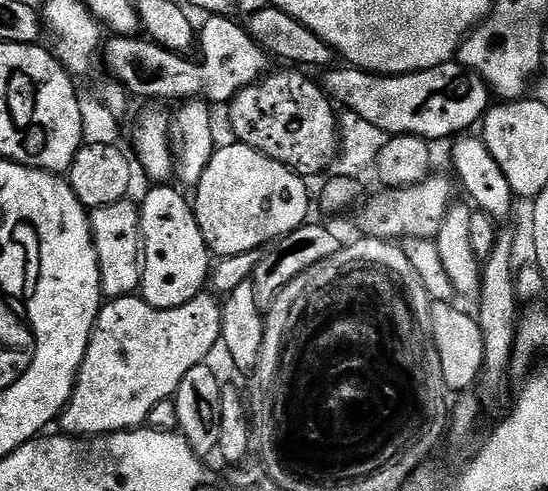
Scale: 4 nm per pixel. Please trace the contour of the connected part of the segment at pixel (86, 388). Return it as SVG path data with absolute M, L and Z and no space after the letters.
M213 292L197 293L188 303L171 309L152 307L138 295L107 300L98 310L94 334L90 336L78 378L74 380L74 394L62 411L61 432L75 437L101 437L104 433L145 426L152 407L171 400L180 387L180 379L184 379L192 367L203 364L206 356L219 348L221 340L222 301Z

